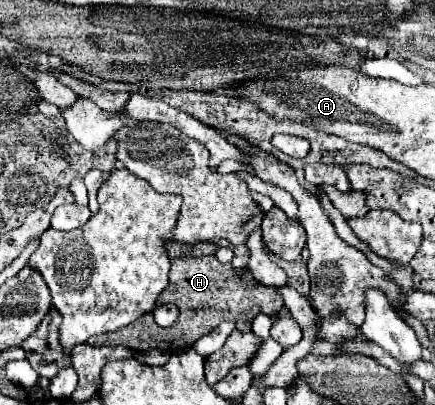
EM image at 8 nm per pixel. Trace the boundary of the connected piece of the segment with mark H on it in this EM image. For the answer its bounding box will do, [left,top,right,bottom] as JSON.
[121,256,283,352]

